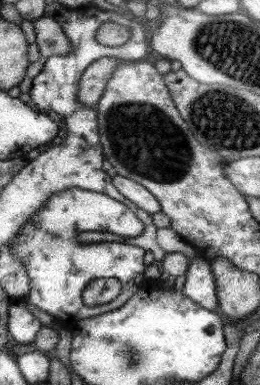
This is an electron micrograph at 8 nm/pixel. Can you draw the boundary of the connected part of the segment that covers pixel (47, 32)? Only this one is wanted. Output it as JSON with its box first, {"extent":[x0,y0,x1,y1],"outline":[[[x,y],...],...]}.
{"extent":[26,17,70,78],"outline":[[[40,17],[32,21],[35,32],[35,43],[38,46],[39,58],[28,64],[26,76],[34,78],[42,69],[46,57],[51,55],[66,55],[70,52],[70,41],[62,33],[60,25],[52,17]]]}

